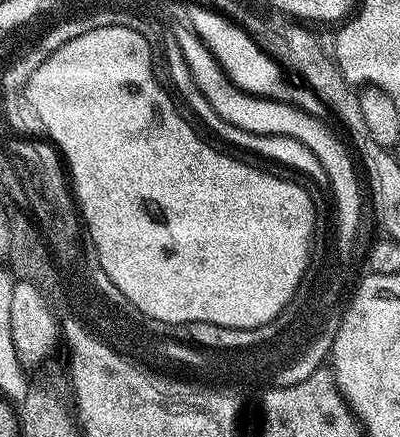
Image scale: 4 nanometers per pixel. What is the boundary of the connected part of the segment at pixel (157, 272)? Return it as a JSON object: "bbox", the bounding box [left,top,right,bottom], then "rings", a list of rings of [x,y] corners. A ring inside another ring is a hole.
{"bbox":[29,27,317,330],"rings":[[[123,27],[97,28],[73,37],[69,45],[61,45],[53,53],[48,67],[36,75],[29,85],[29,105],[37,109],[36,118],[45,125],[46,138],[61,152],[69,168],[69,179],[73,184],[73,195],[85,224],[86,234],[92,241],[99,258],[101,269],[113,283],[145,315],[156,318],[166,325],[193,321],[205,321],[222,327],[251,330],[254,327],[271,323],[278,317],[293,297],[311,260],[312,243],[315,240],[317,207],[311,195],[302,187],[304,184],[290,183],[279,175],[258,171],[215,147],[210,147],[175,108],[176,100],[167,96],[167,91],[153,73],[149,45],[141,33]]]}

